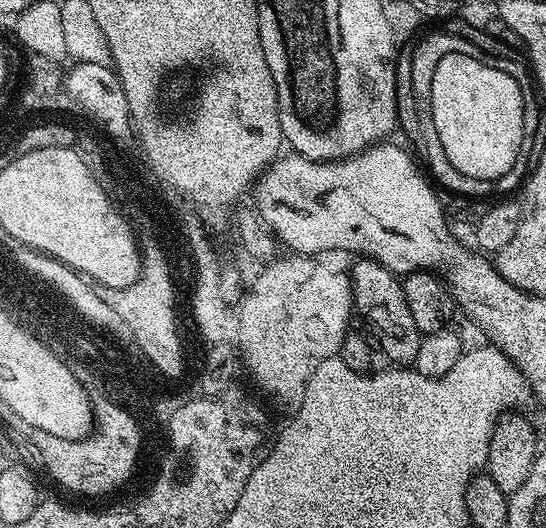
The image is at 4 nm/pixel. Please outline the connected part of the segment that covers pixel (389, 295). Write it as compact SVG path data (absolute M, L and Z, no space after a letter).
M358 259L355 262L354 270L350 269L348 274L353 285L353 308L357 316L362 316L370 324L369 332L380 339L380 353L390 360L387 362L398 367L413 366L416 355L420 355L424 335L416 327L412 311L408 311L408 299L404 299L401 280L379 261Z

